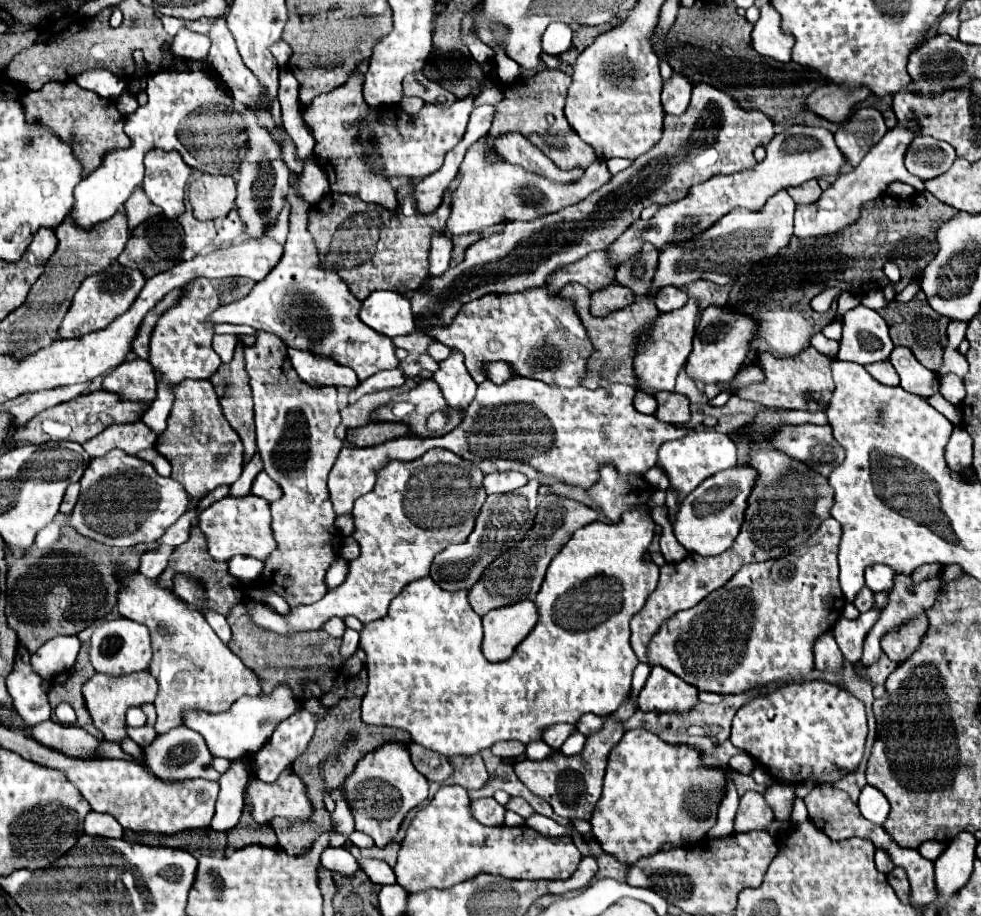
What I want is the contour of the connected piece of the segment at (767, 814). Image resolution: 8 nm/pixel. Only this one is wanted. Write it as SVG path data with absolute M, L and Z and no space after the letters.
M747 791L739 801L735 831L745 833L745 831L755 831L755 829L765 829L773 819L775 819L773 811L767 805L765 797L761 793Z

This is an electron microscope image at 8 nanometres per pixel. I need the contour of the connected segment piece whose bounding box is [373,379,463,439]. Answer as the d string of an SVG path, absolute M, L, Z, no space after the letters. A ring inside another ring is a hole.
M425 379L409 393L399 395L397 403L379 407L373 413L373 419L375 421L401 421L409 425L409 429L413 431L411 433L413 437L425 439L425 437L441 437L453 431L461 423L463 411L449 411L449 405L445 403L445 397L441 395L441 389L437 387L437 383L433 383L433 379ZM435 411L441 411L447 417L447 425L441 431L431 433L425 423L427 423L427 417Z

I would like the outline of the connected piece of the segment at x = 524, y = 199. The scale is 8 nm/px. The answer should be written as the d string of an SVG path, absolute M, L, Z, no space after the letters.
M484 138L467 149L465 159L461 163L461 173L463 179L453 193L451 215L447 221L447 231L451 235L479 231L481 227L489 227L503 221L537 219L539 215L561 211L563 207L583 201L587 195L591 195L595 189L599 189L611 179L605 161L599 159L587 167L585 175L577 179L577 183L559 183L549 177L525 171L523 167L511 165L507 161L491 161Z

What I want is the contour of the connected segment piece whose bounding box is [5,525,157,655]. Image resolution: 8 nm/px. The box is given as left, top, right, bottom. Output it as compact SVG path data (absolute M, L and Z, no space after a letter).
M65 525L61 533L65 535L61 535L51 549L31 547L9 565L5 615L9 627L17 633L19 645L25 647L29 655L57 635L77 635L93 621L103 619L117 605L116 567L123 565L136 571L141 555L157 547L157 543L133 545L127 549L105 547L81 537L69 525Z

